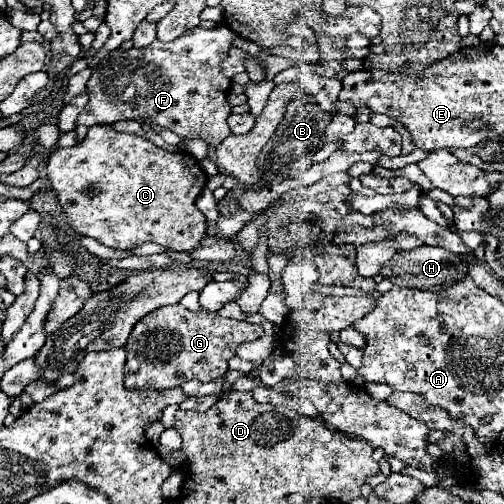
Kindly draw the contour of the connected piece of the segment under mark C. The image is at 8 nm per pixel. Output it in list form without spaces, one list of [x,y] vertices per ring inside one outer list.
[[[91,126],[85,140],[73,148],[55,148],[47,160],[47,166],[45,166],[45,172],[47,172],[47,178],[49,178],[49,184],[51,188],[57,192],[59,200],[61,200],[61,208],[65,208],[65,214],[67,214],[67,220],[69,224],[73,224],[73,228],[83,234],[83,236],[91,236],[95,238],[97,242],[109,246],[109,248],[119,248],[119,250],[133,250],[145,242],[155,242],[155,244],[161,244],[169,250],[177,250],[177,252],[189,252],[193,250],[201,238],[205,236],[205,216],[199,212],[199,208],[195,206],[195,200],[197,196],[201,194],[201,190],[205,188],[207,184],[207,176],[199,164],[199,160],[195,160],[191,154],[185,154],[185,152],[167,152],[159,146],[155,146],[153,142],[149,142],[147,138],[143,136],[133,136],[133,134],[121,134],[121,132],[115,132],[111,126]]]

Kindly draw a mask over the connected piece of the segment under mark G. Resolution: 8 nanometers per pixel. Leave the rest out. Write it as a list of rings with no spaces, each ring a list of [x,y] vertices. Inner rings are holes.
[[[183,304],[157,308],[133,326],[129,344],[125,344],[125,388],[167,390],[193,378],[199,382],[223,378],[227,372],[227,360],[235,356],[237,346],[261,336],[263,326],[223,318],[205,308],[197,312],[187,310]]]

